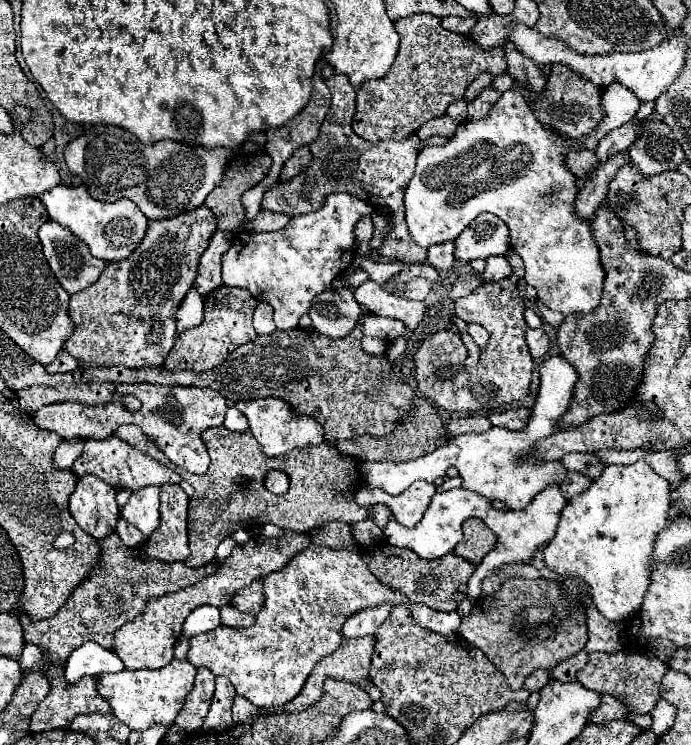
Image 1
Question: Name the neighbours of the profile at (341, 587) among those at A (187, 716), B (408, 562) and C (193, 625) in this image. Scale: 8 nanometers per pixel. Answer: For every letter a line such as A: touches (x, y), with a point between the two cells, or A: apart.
A: touches (208, 669)
B: touches (398, 588)
C: touches (206, 632)

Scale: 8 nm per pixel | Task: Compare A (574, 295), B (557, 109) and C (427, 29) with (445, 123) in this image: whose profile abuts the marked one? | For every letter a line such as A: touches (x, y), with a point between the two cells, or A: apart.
A: touches (454, 131)
B: apart
C: touches (429, 120)

